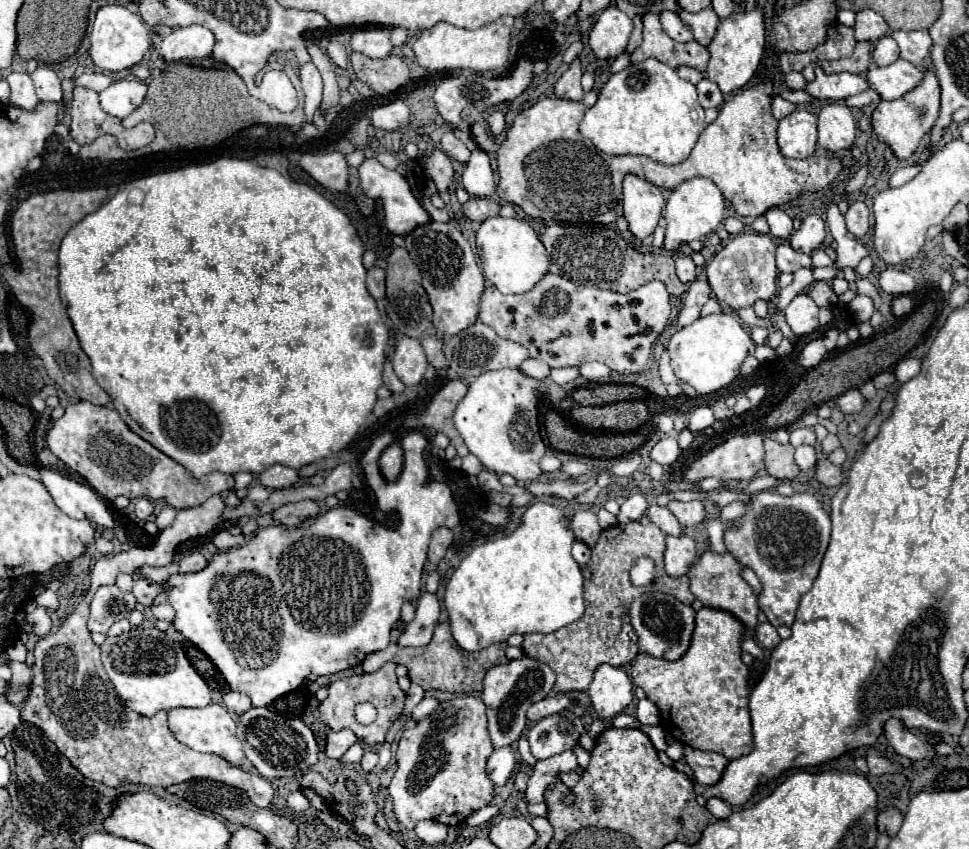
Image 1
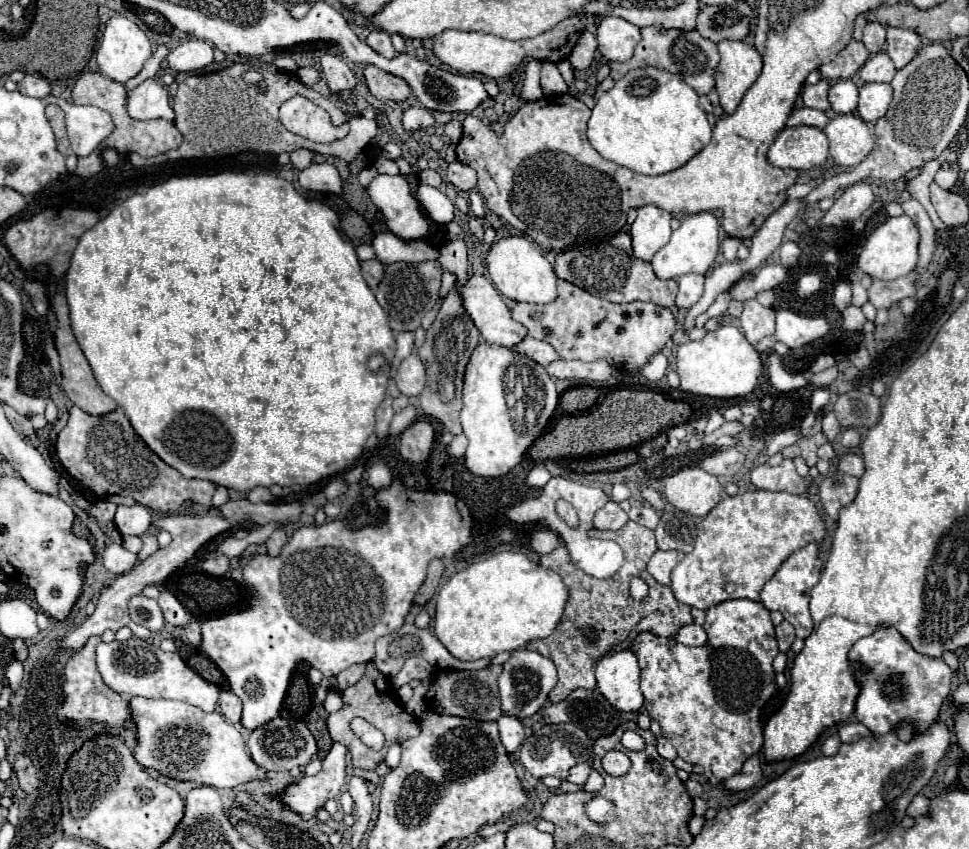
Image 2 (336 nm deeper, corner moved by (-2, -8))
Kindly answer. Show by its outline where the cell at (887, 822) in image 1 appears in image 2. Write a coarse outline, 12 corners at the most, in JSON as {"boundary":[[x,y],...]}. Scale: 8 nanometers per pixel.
{"boundary":[[916,795],[908,807],[910,817],[928,813],[930,799]]}

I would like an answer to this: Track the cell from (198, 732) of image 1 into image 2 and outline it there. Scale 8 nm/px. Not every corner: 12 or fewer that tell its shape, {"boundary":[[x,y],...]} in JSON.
{"boundary":[[130,697],[134,757],[234,789],[266,773],[220,713]]}

